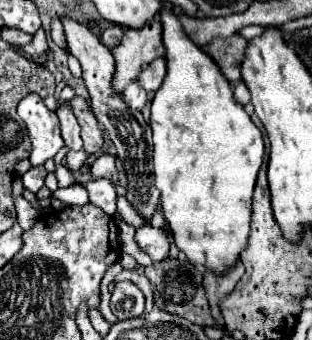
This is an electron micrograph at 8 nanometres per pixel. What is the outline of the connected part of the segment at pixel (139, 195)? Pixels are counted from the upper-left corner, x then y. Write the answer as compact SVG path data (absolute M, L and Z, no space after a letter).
M61 19L65 27L67 47L69 53L75 55L81 61L83 67L83 79L87 85L87 91L91 95L91 107L97 117L97 121L107 131L109 139L113 141L117 149L117 157L123 161L125 173L127 173L127 201L133 205L133 209L149 221L159 205L159 191L153 185L153 141L151 141L151 127L143 119L139 111L133 111L125 105L123 97L115 93L113 89L113 75L115 75L115 59L111 57L111 51L101 45L101 41L87 29L87 25L75 21L75 19Z

